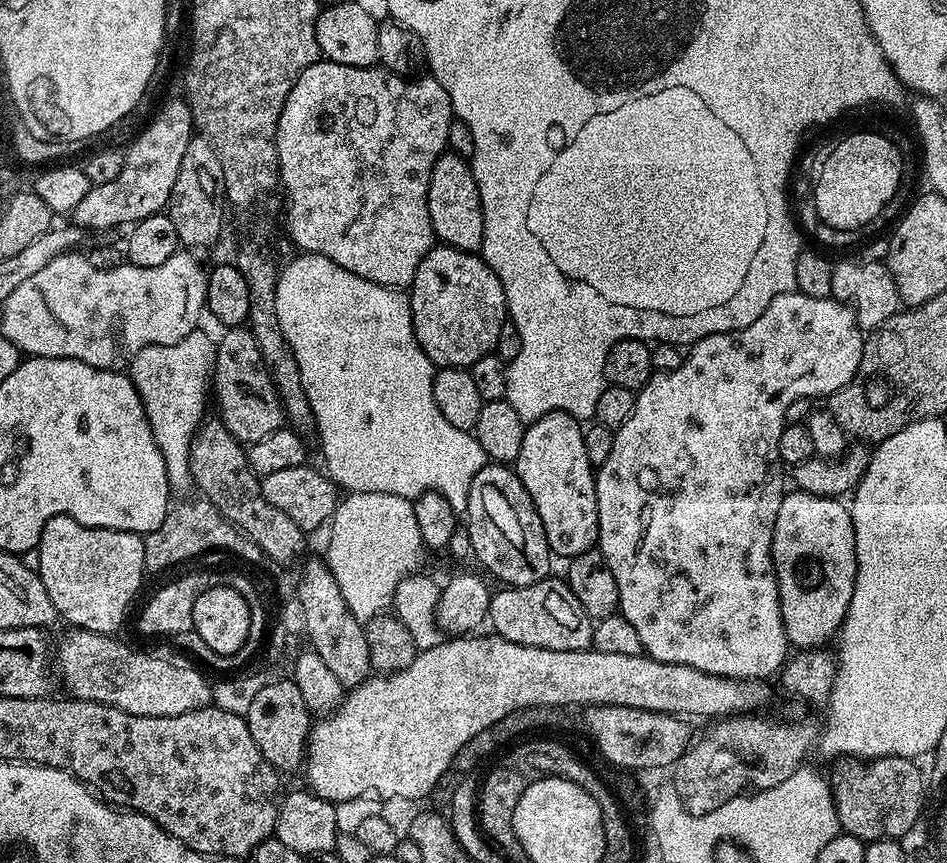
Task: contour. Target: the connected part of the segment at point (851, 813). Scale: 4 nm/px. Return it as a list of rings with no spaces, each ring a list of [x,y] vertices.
[[[877,756],[867,762],[859,758],[844,758],[830,772],[832,802],[840,819],[841,829],[849,836],[871,842],[874,840],[899,841],[920,820],[920,811],[924,808],[924,776],[915,759],[907,760],[901,756]]]

